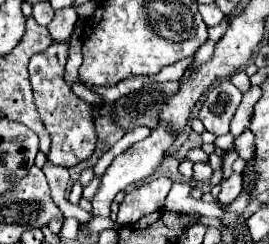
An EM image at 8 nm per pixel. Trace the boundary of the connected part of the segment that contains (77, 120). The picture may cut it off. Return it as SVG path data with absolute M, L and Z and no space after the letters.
M54 43L30 59L28 71L30 71L32 89L34 89L36 109L52 137L48 161L54 165L62 165L62 167L74 167L92 155L94 145L96 145L96 131L94 131L92 105L82 101L72 91L72 87L64 81L66 61L68 61L68 43Z

